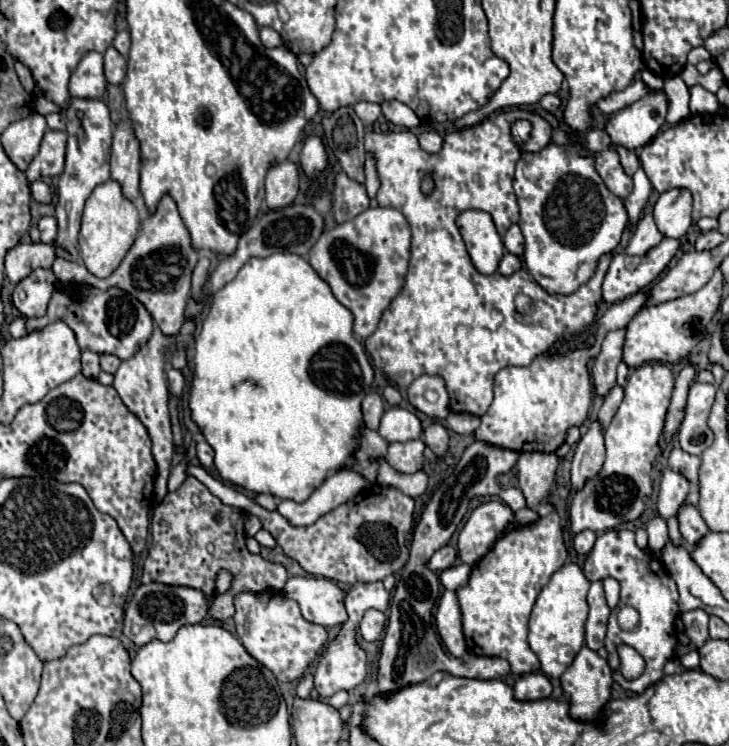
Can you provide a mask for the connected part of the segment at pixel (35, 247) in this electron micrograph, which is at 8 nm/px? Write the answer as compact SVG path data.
M18 244L6 254L6 276L12 284L18 284L36 268L52 268L56 254L52 244Z

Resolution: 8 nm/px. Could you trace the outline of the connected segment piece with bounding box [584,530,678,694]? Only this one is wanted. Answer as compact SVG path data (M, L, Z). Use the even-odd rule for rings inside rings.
M608 530L602 536L598 536L592 552L586 558L584 564L584 574L588 576L596 576L596 570L604 570L604 574L608 576L616 576L616 580L620 582L620 604L616 606L616 610L620 610L622 606L632 606L638 610L640 614L640 622L634 630L626 632L618 626L616 622L616 610L610 614L610 622L608 622L608 634L606 634L606 650L610 654L608 664L612 668L612 672L616 674L616 682L632 692L644 692L650 684L654 684L656 680L660 680L662 668L664 664L674 656L676 646L678 646L678 638L676 638L676 618L678 618L678 590L674 580L668 576L664 564L658 558L652 558L650 552L640 550L634 542L634 532L632 530ZM628 644L632 646L646 662L646 670L640 678L636 680L626 680L620 674L620 656L618 656L618 646Z

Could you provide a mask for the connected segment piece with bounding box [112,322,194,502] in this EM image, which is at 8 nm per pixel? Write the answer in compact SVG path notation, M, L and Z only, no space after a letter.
M184 322L182 332L174 338L168 338L168 336L162 336L162 332L156 328L150 342L146 346L142 346L140 352L134 354L130 360L124 360L118 368L118 372L114 374L114 384L112 386L116 388L118 396L126 404L126 408L146 426L146 430L152 438L152 454L154 454L154 460L158 464L158 476L156 476L156 484L154 484L156 502L164 500L164 496L168 494L166 482L168 482L168 476L170 476L172 454L174 454L170 414L168 414L168 384L166 384L166 378L164 378L164 346L168 346L174 340L180 340L182 336L190 334L192 330L194 330L194 324Z

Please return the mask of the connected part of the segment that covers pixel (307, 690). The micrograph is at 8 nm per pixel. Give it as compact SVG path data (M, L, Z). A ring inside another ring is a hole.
M306 672L306 674L300 678L296 692L298 692L298 696L308 698L308 696L312 694L312 688L314 688L314 684L312 684L312 674L310 674L310 672Z

